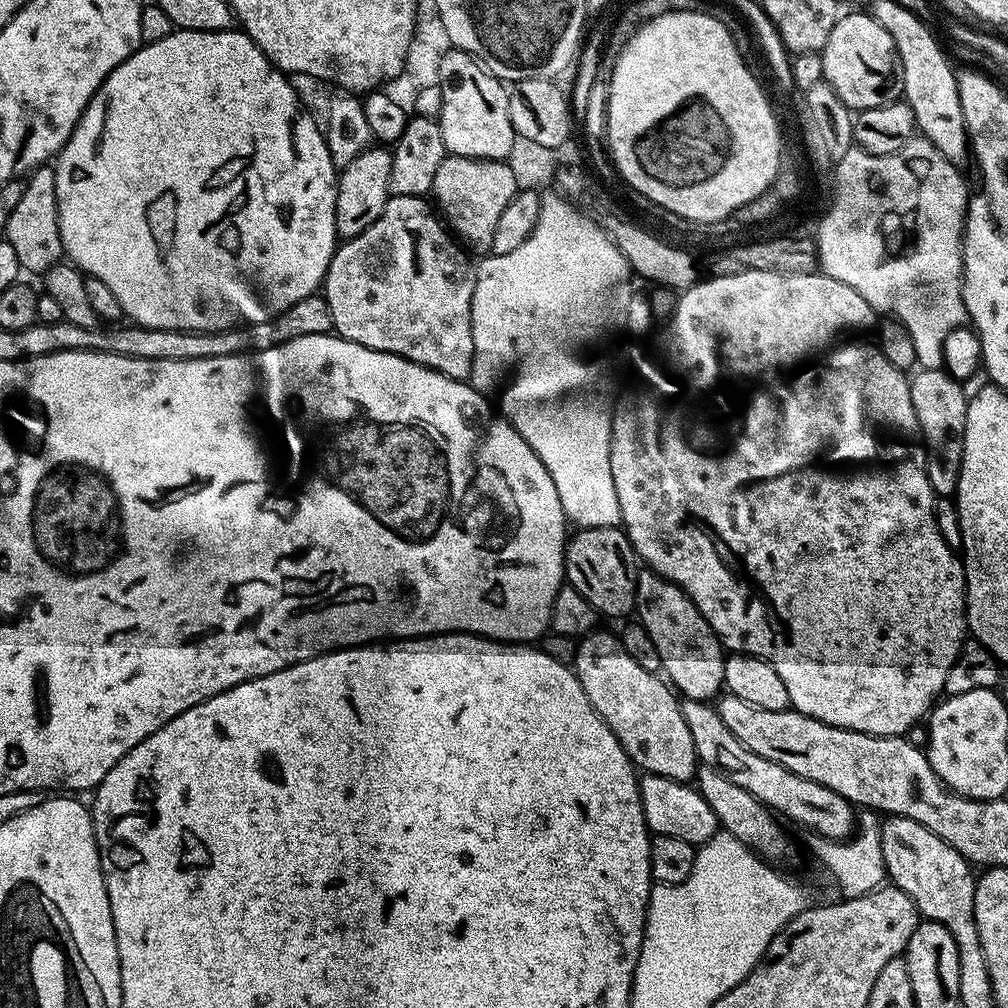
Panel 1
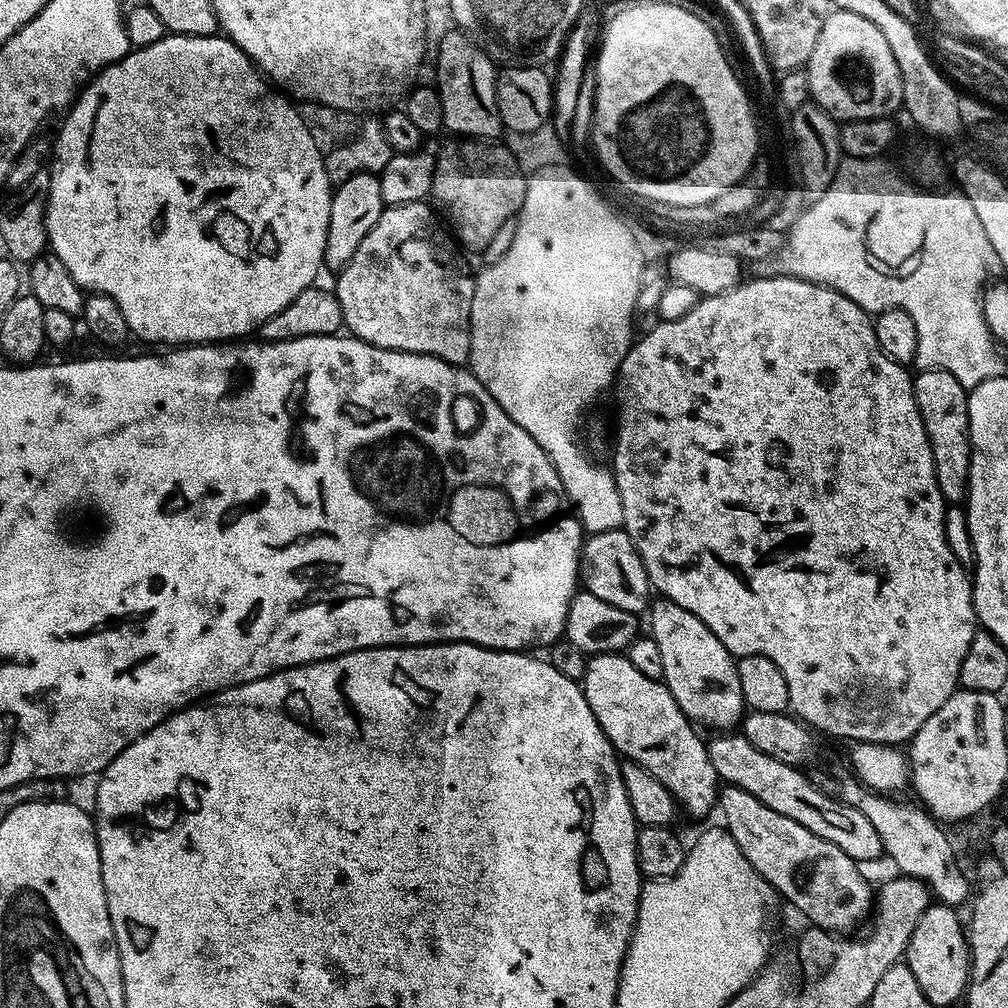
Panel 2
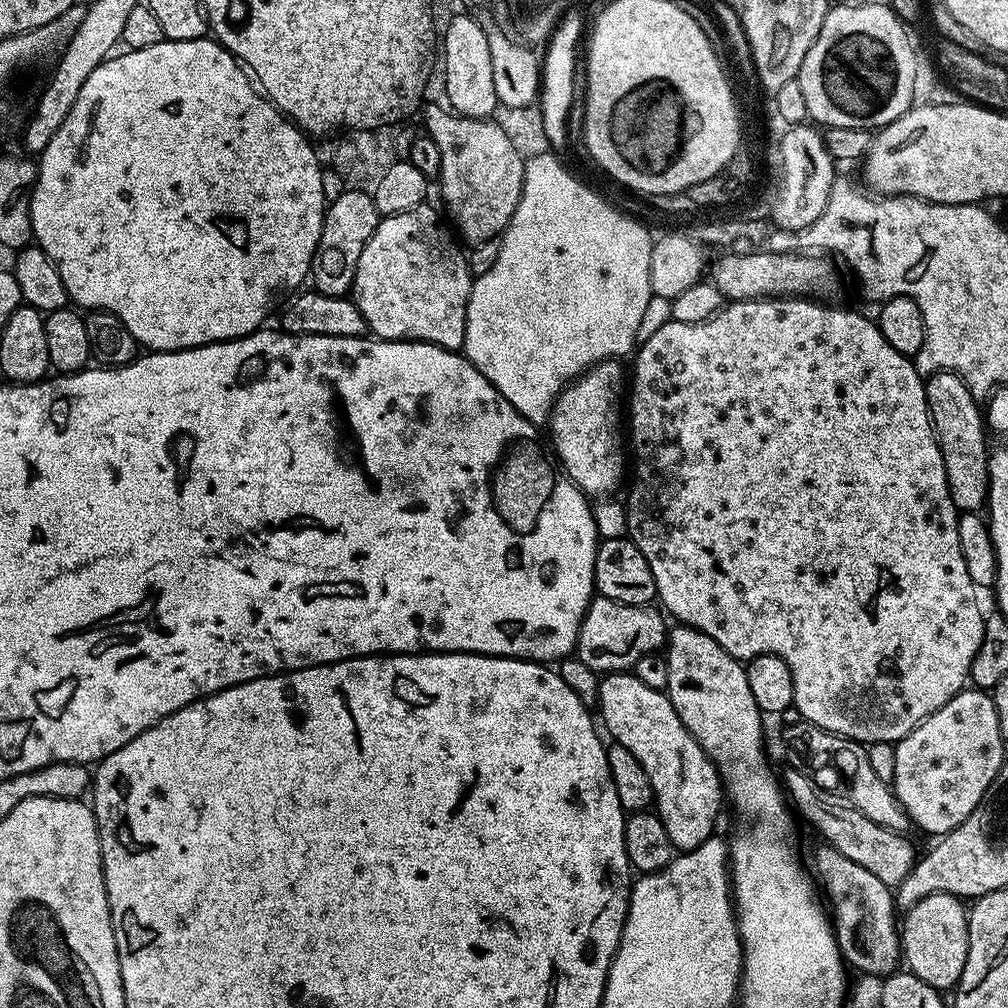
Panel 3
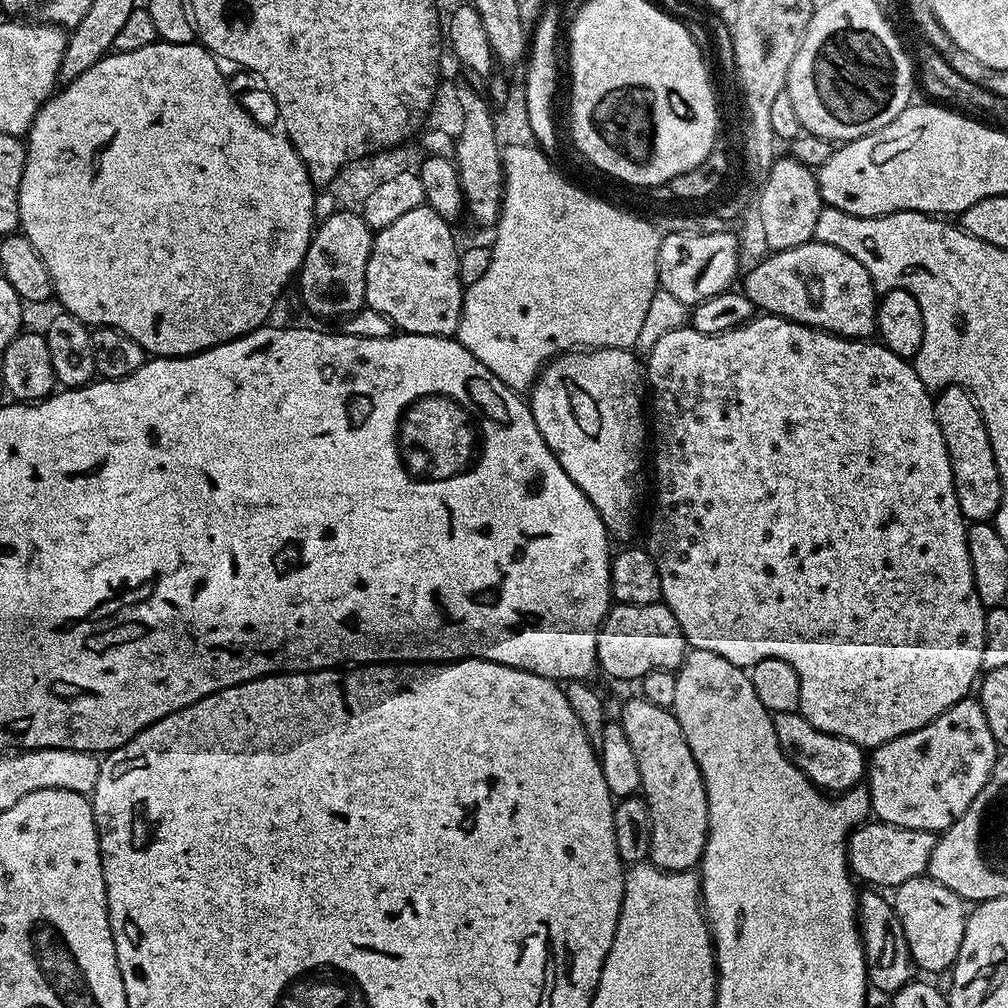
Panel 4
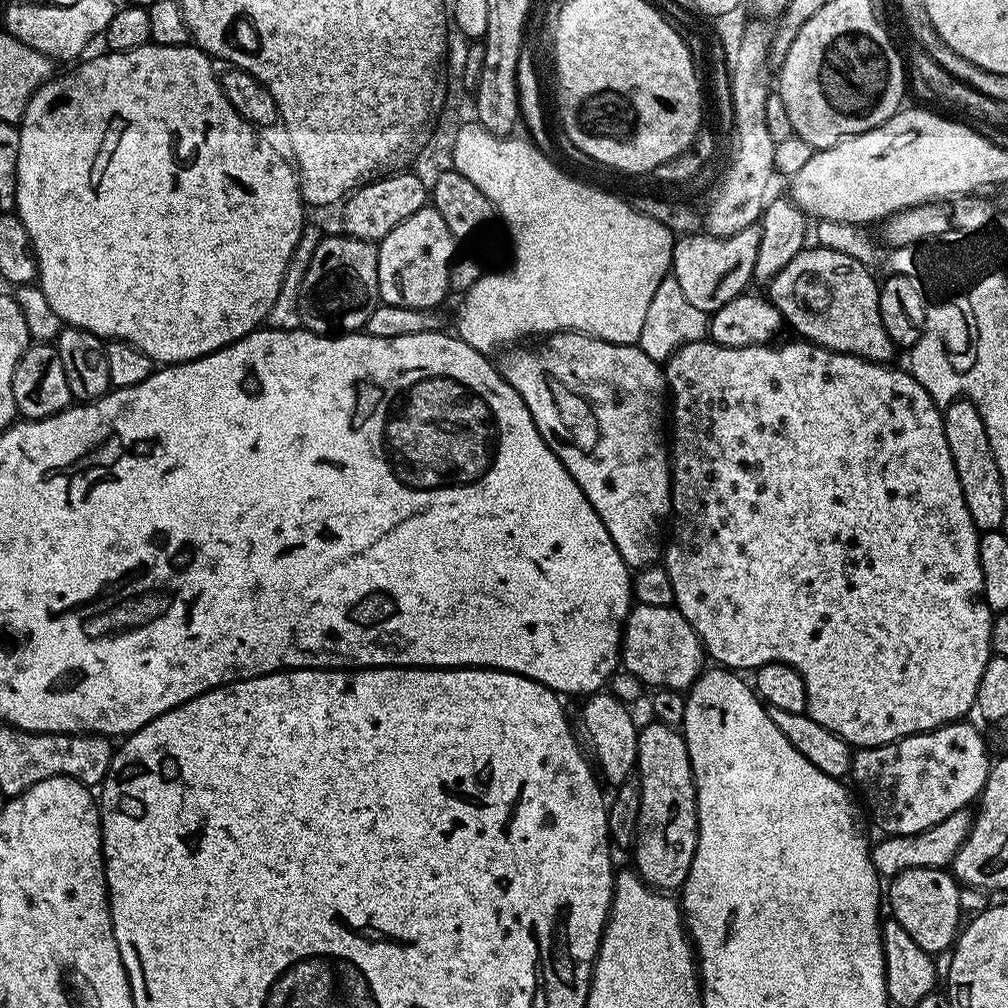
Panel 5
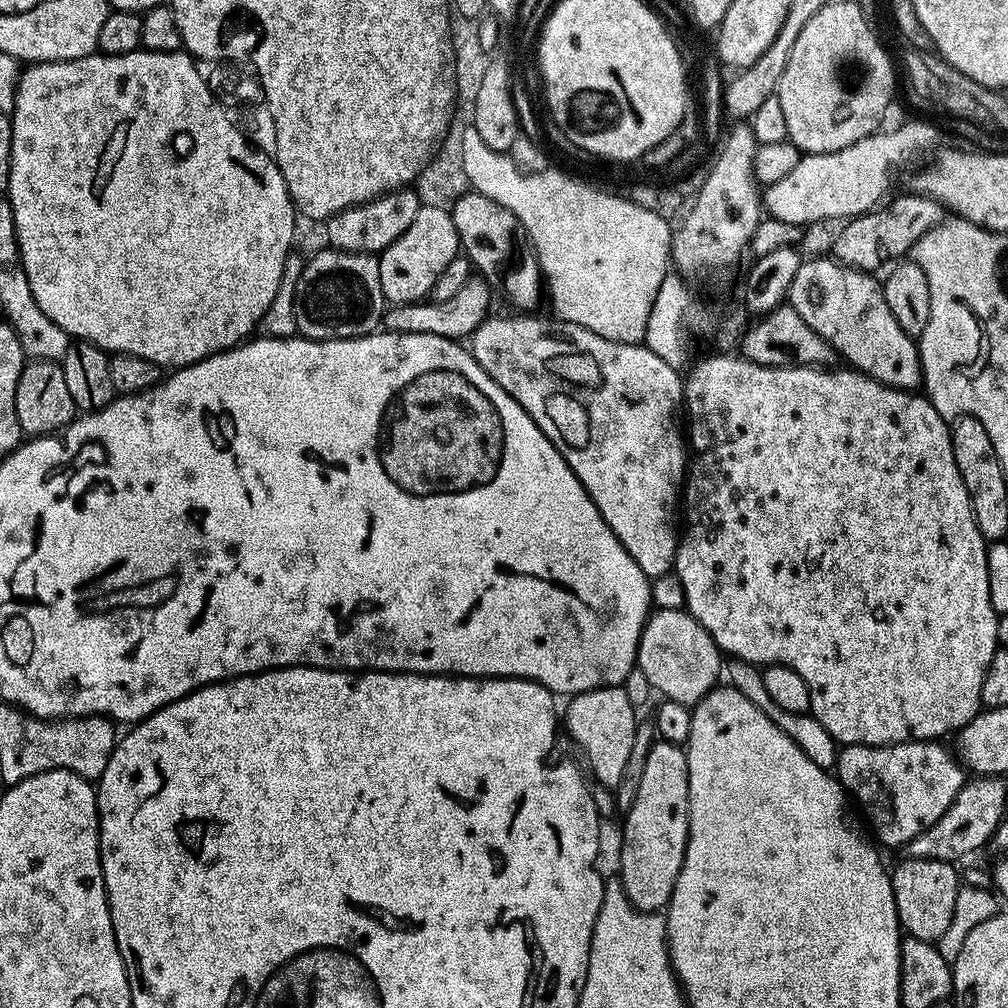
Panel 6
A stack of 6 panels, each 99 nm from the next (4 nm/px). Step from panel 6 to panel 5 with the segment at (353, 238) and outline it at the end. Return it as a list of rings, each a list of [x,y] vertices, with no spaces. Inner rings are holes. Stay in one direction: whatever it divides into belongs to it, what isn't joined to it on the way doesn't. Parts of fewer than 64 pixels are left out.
[[[412,170],[393,172],[390,176],[382,176],[357,188],[343,201],[345,213],[342,214],[344,223],[343,235],[353,236],[359,240],[379,242],[394,230],[394,226],[402,226],[410,214],[418,214],[429,203],[430,190],[422,184]]]

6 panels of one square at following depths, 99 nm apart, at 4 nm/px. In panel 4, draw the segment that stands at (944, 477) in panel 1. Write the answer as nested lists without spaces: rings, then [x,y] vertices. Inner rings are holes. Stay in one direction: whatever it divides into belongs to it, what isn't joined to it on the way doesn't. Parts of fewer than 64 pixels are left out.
[[[949,384],[947,388],[939,389],[934,403],[936,421],[942,430],[946,450],[950,454],[958,506],[962,510],[965,521],[991,521],[999,510],[1000,500],[1005,493],[1002,490],[998,466],[994,462],[994,450],[990,446],[990,438],[980,408],[968,389],[952,384]]]

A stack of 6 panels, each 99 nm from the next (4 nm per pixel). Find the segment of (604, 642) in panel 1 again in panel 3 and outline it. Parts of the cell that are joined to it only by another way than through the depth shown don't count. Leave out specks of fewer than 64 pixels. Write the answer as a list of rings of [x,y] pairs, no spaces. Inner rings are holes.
[[[631,671],[610,672],[610,673],[607,673],[607,675],[605,675],[603,677],[603,679],[601,679],[601,680],[604,680],[604,681],[602,681],[601,684],[600,684],[600,716],[601,717],[599,716],[599,719],[602,721],[602,724],[603,724],[602,719],[604,719],[604,724],[605,724],[606,727],[608,727],[609,734],[613,736],[611,739],[613,741],[615,741],[615,743],[621,744],[621,746],[623,748],[625,748],[626,750],[630,750],[630,754],[634,754],[634,758],[638,758],[638,762],[642,766],[642,770],[646,770],[646,778],[650,778],[650,786],[652,787],[652,795],[654,797],[654,811],[655,811],[656,815],[660,817],[660,821],[662,822],[662,826],[666,826],[666,834],[670,834],[670,842],[672,843],[673,849],[679,850],[680,852],[689,852],[690,850],[694,850],[698,846],[702,846],[702,842],[706,842],[707,840],[713,839],[715,832],[712,832],[712,831],[715,830],[716,819],[718,819],[719,816],[720,816],[720,803],[722,803],[723,800],[724,800],[724,803],[725,803],[725,800],[726,800],[726,792],[725,792],[725,789],[722,787],[722,776],[721,776],[721,773],[717,772],[716,766],[715,766],[715,764],[713,764],[711,758],[709,756],[707,756],[706,753],[704,753],[704,751],[702,750],[702,746],[698,746],[698,742],[690,734],[690,730],[686,730],[686,726],[682,722],[682,718],[678,718],[678,714],[676,713],[676,708],[670,702],[670,698],[668,697],[667,691],[659,692],[658,690],[654,690],[650,686],[646,686],[646,682],[638,682],[638,678]]]

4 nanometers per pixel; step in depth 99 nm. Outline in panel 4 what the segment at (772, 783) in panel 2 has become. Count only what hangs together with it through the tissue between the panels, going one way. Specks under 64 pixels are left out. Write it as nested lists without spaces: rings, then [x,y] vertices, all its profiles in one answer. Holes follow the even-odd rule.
[[[865,822],[848,837],[848,867],[857,881],[865,880],[868,883],[865,885],[876,890],[894,890],[902,886],[902,882],[910,882],[910,878],[927,873],[937,839],[935,832]]]

